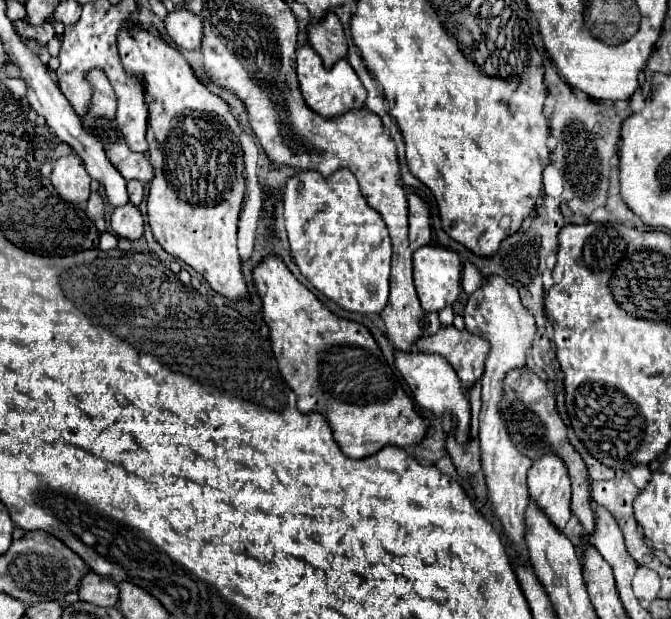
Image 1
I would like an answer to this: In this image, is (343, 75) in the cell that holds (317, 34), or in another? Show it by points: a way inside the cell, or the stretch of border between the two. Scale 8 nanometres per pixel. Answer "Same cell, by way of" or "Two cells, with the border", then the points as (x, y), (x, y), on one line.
Two cells, with the border (309, 43), (321, 56), (327, 69), (332, 68), (338, 60), (348, 58)

